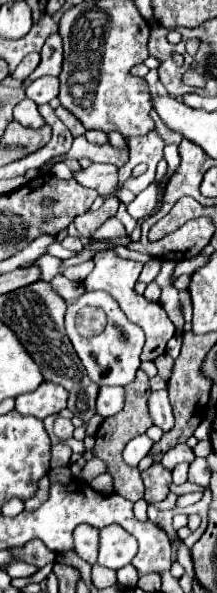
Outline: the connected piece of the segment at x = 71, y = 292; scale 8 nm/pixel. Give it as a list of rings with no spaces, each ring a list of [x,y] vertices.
[[[61,274],[53,278],[51,286],[53,286],[53,290],[55,290],[59,296],[63,296],[67,302],[79,298],[79,296],[85,292],[83,282],[81,282],[81,284],[79,284],[79,282],[71,282],[71,280],[67,280],[67,278],[61,276]]]

